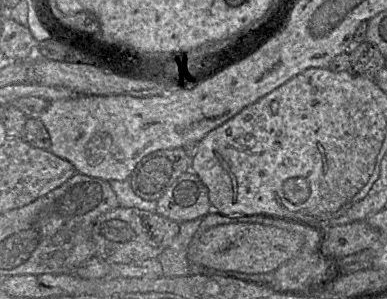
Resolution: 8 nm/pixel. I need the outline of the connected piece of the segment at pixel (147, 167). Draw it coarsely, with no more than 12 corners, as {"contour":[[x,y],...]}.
{"contour":[[183,147],[149,153],[130,174],[143,200],[157,201],[191,169]]}

